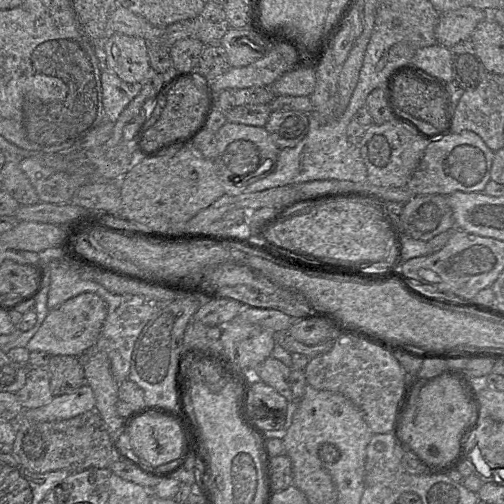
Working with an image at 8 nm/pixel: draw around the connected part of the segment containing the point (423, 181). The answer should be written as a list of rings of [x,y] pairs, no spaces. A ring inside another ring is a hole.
[[[471,131],[451,132],[440,140],[429,142],[406,187],[412,195],[483,193],[487,183],[491,181],[493,158],[494,151],[477,134]]]

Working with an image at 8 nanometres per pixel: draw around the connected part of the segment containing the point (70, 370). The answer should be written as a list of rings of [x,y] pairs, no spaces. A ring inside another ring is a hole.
[[[53,355],[47,369],[53,396],[71,393],[85,383],[83,367],[77,356]]]

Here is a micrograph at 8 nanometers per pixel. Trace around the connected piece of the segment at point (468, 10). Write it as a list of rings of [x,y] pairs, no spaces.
[[[472,6],[442,13],[435,28],[437,44],[450,49],[461,41],[469,40],[477,25],[489,15]]]

